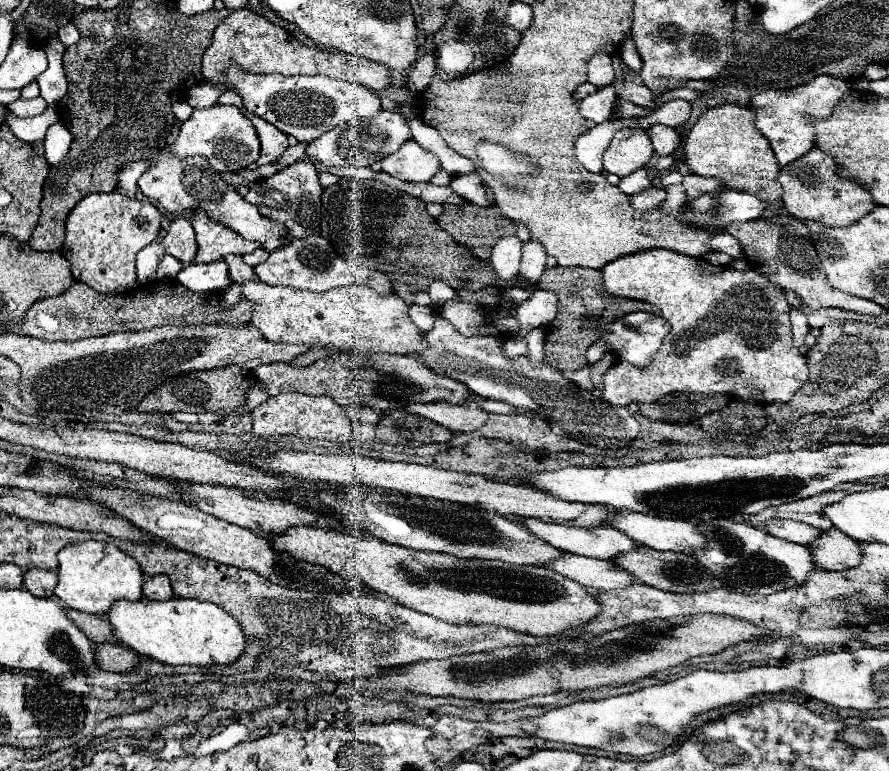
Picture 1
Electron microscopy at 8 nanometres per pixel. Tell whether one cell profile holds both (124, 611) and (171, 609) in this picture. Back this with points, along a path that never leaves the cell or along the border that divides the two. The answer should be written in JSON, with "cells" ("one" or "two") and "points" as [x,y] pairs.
{"cells":"one","points":[[145,619]]}

